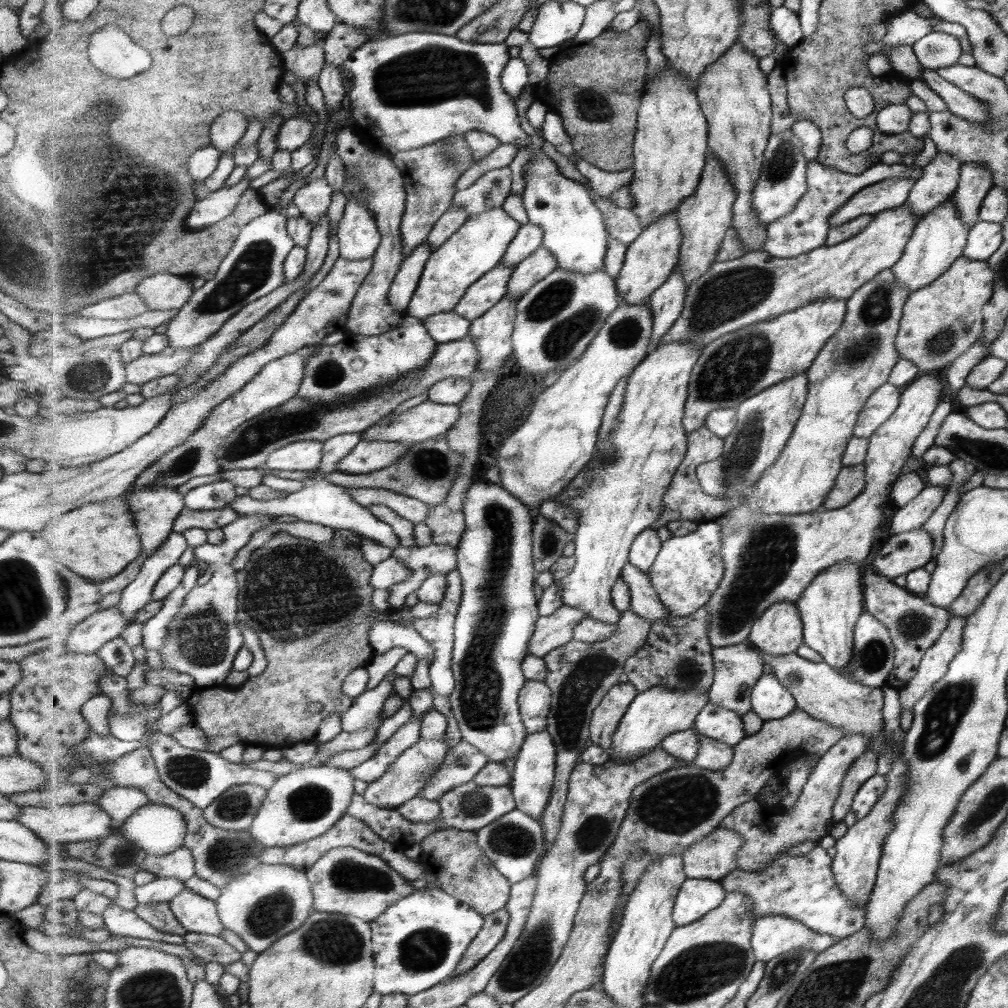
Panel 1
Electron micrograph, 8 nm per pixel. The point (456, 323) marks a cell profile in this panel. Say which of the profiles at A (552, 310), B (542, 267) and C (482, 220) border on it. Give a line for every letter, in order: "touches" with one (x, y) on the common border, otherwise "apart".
A: apart
B: apart
C: touches (437, 314)

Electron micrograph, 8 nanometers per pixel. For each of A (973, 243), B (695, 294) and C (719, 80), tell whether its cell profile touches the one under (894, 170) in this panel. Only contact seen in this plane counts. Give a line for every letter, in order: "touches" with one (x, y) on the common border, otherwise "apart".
A: apart
B: touches (793, 256)
C: touches (766, 237)

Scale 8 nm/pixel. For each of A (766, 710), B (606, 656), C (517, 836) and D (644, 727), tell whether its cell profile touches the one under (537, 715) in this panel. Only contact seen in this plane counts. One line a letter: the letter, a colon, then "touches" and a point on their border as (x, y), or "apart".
A: apart
B: touches (551, 702)
C: apart
D: apart

